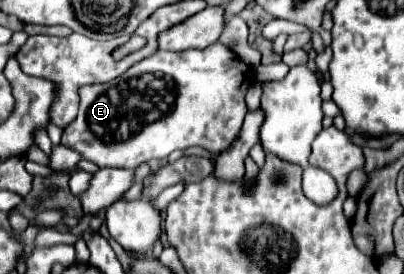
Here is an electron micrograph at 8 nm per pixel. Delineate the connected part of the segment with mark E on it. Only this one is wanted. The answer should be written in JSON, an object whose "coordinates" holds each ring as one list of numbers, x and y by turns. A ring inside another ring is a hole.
{"coordinates":[[213,43,207,49,187,49,181,53,157,51,155,55,139,61,119,79,101,85,83,85,79,89,79,115,63,129,61,145,75,149,83,159,111,169,137,169,141,163,165,159,175,149,203,147,211,153,225,151,243,125,247,115,245,93,251,87,253,69,245,65,229,47]]}

